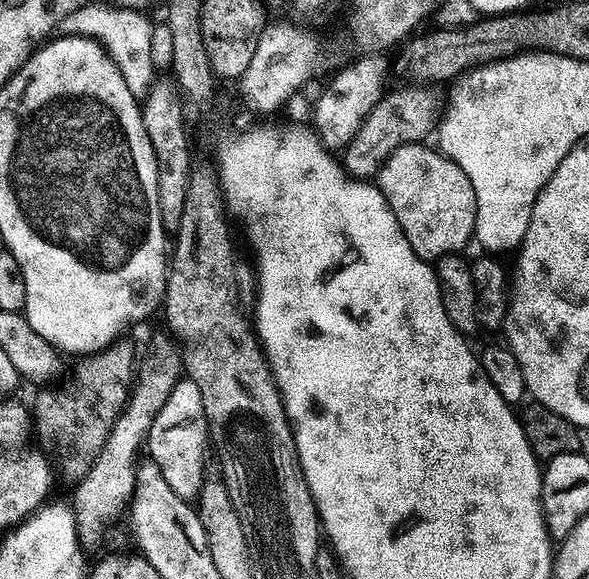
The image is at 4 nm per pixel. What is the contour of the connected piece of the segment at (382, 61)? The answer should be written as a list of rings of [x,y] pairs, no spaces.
[[[366,53],[355,58],[355,62],[332,75],[333,80],[322,92],[315,104],[312,123],[318,138],[326,149],[344,148],[357,135],[363,120],[371,112],[371,108],[384,97],[389,76],[389,62],[384,53]]]

